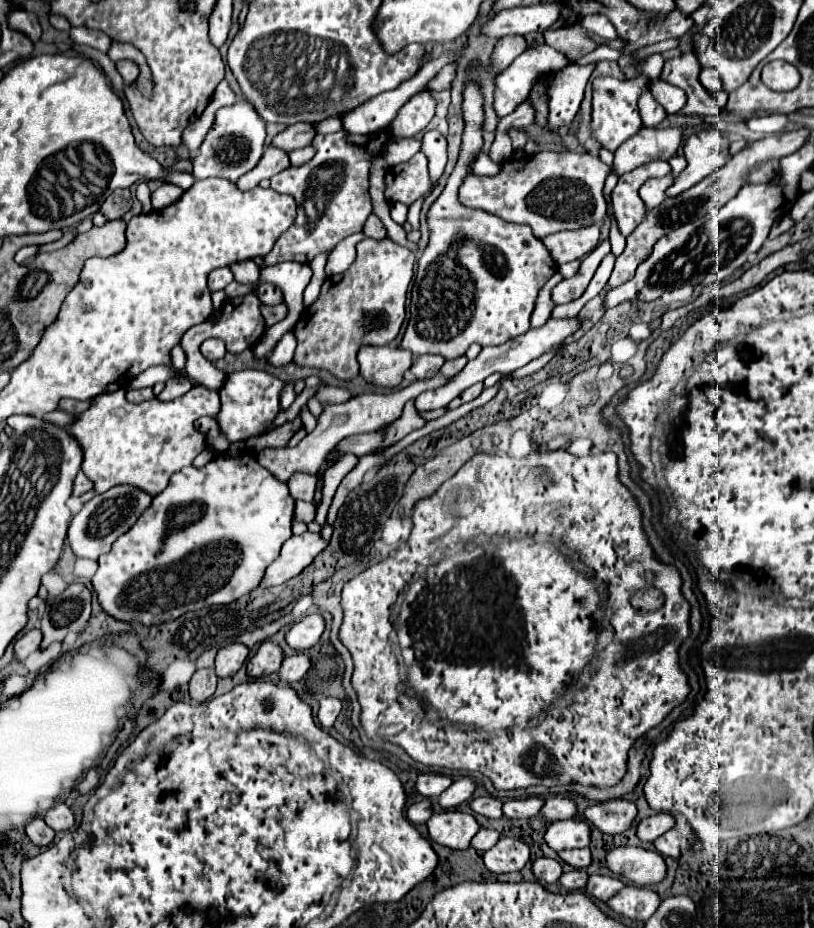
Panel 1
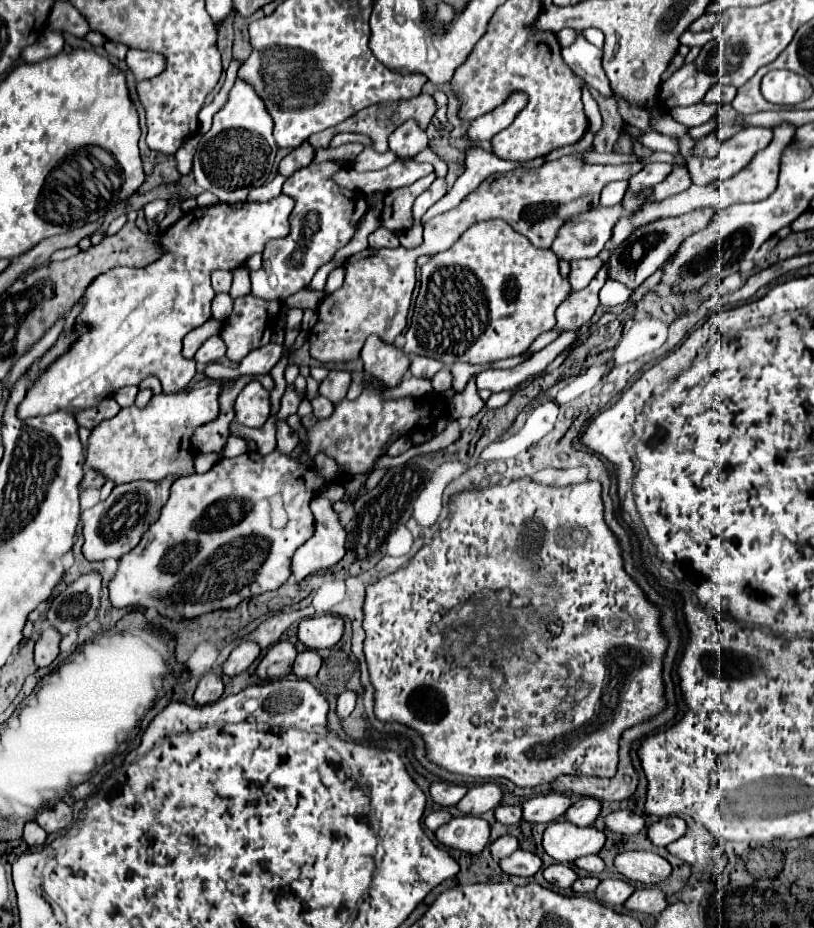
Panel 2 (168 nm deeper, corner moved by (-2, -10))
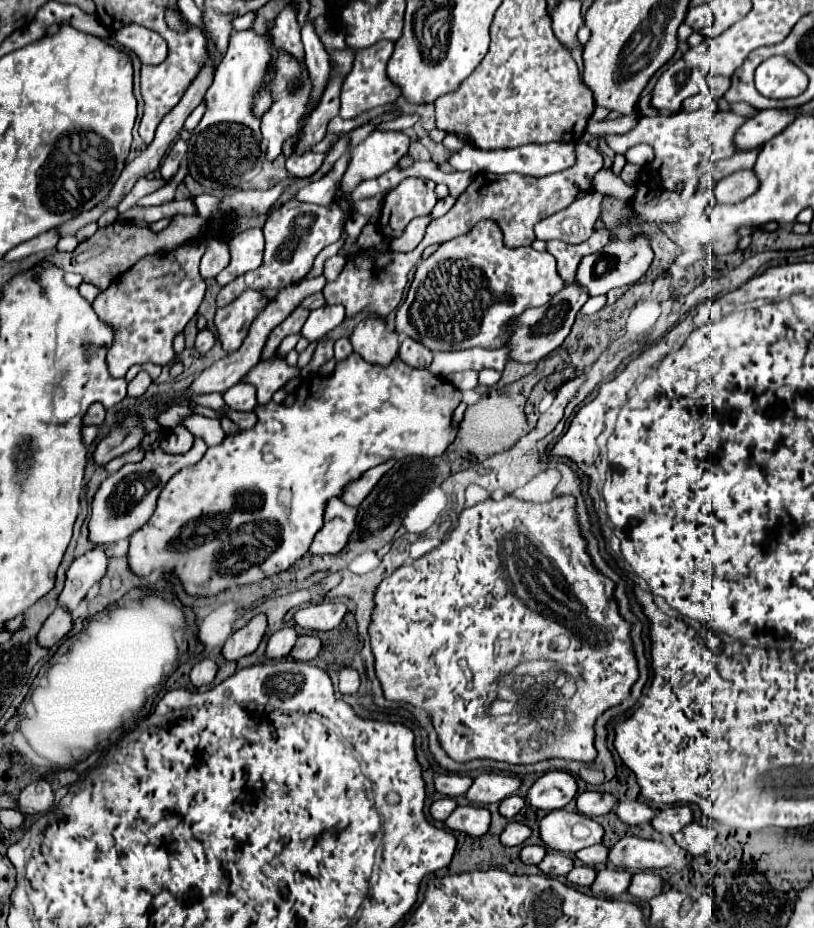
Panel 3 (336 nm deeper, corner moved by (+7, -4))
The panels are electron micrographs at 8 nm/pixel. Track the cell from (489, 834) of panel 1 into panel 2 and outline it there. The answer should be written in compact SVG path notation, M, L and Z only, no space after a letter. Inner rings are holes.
M511 835L499 837L497 841L493 841L493 843L489 845L489 851L491 851L491 857L493 857L493 859L503 859L503 857L511 855L515 849L517 849L517 839L511 837Z

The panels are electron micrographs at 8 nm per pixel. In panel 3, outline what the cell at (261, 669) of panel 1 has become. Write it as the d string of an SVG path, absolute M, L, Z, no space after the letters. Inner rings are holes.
M284 627L284 629L276 631L276 633L270 637L270 641L268 641L266 655L268 655L268 657L276 657L276 659L286 657L286 655L292 651L292 647L294 647L296 637L298 637L298 633L296 633L294 627Z

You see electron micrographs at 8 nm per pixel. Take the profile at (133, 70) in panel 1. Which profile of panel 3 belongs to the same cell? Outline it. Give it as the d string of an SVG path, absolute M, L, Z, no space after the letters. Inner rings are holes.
M126 25L114 33L114 39L122 47L134 51L146 65L158 65L168 55L166 41L158 33L142 25Z

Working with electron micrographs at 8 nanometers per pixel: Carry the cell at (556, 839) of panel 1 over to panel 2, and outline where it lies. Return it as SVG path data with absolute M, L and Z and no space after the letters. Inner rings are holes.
M567 821L551 823L543 833L543 849L555 861L573 863L577 857L599 853L605 833L595 827L577 827Z

